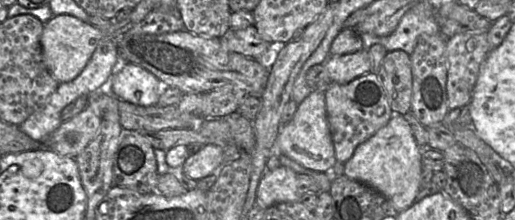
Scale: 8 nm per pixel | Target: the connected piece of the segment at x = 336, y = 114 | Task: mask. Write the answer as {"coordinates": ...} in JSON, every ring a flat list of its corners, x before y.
{"coordinates":[[371,72,346,84,331,82,324,98,335,158,341,163,348,161,357,146,368,140,393,116,382,84,378,76]]}

